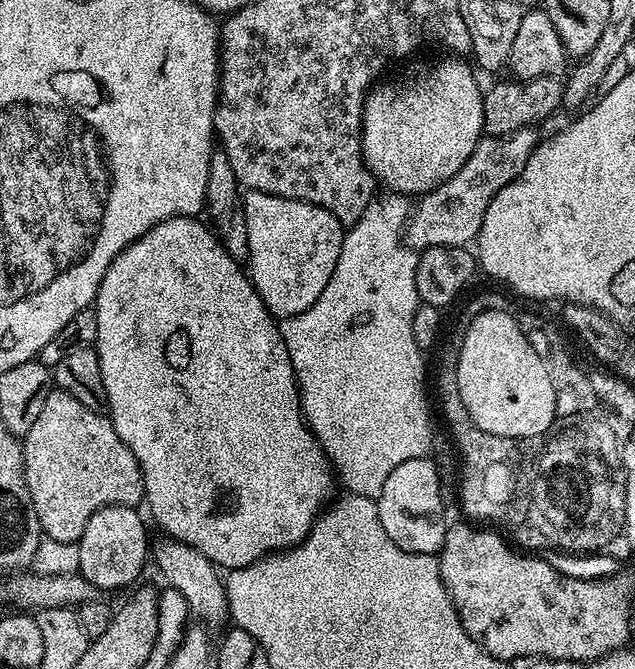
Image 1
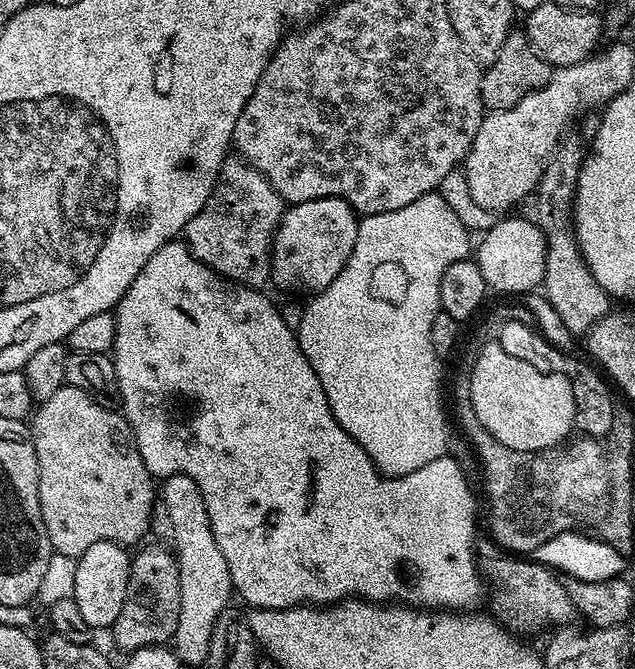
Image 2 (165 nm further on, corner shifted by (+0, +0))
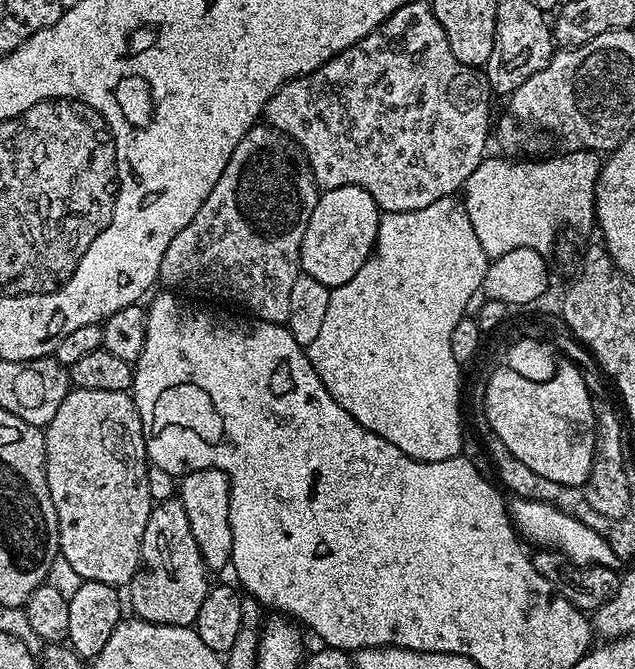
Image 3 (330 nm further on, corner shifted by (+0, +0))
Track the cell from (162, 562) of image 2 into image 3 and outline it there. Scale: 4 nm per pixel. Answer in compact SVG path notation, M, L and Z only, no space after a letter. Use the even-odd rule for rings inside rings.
M178 498L159 501L146 522L146 534L142 534L140 569L126 588L127 603L132 603L131 615L166 626L195 625L210 587L208 576L210 570L204 565L198 542L194 542L194 530L190 530L182 502Z

